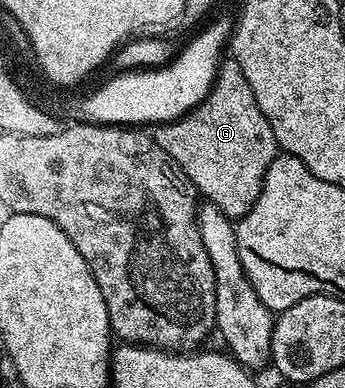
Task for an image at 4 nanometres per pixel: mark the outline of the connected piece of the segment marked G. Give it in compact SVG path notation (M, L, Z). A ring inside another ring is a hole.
M231 58L221 59L216 78L204 99L183 116L155 125L158 146L179 168L184 179L207 203L218 206L235 222L241 220L258 202L270 162L278 154L278 145L266 114L254 102L254 90L246 82L246 74Z

